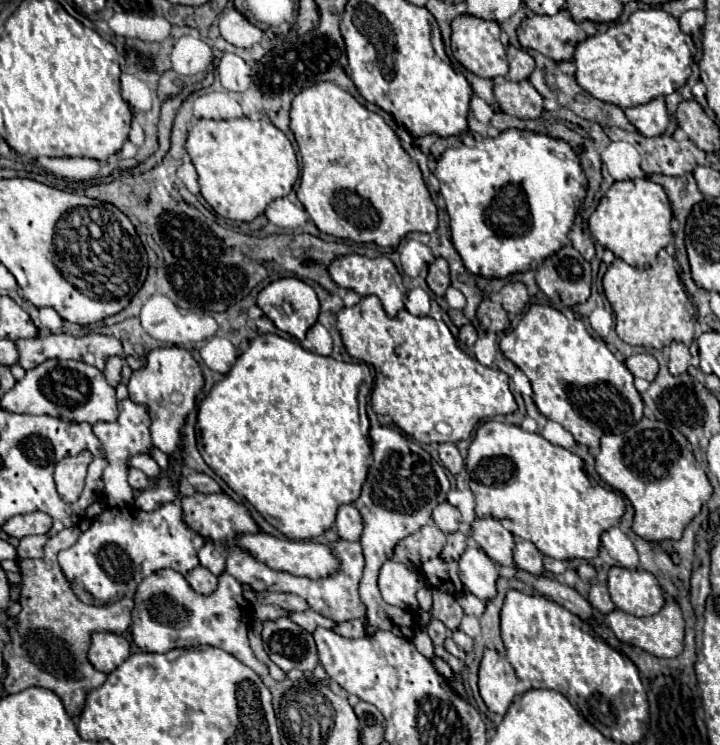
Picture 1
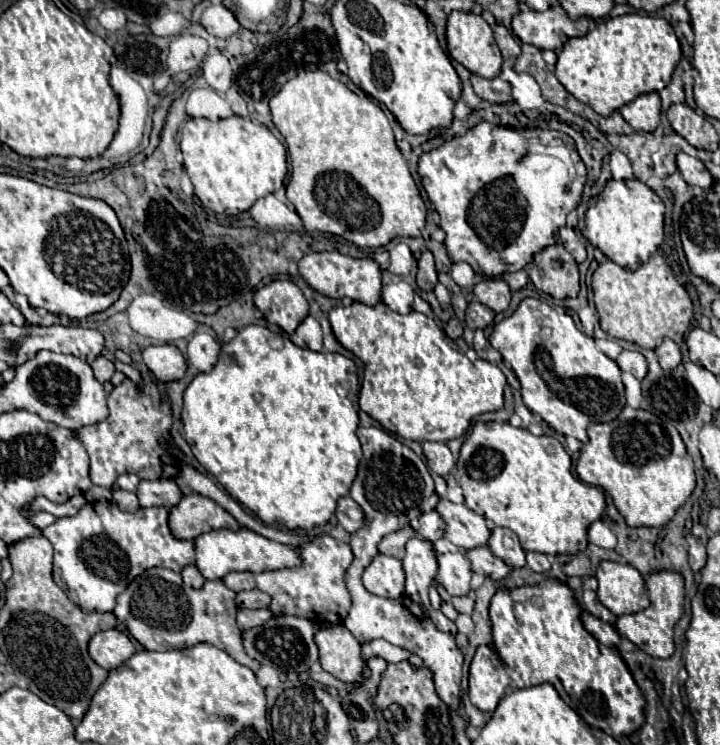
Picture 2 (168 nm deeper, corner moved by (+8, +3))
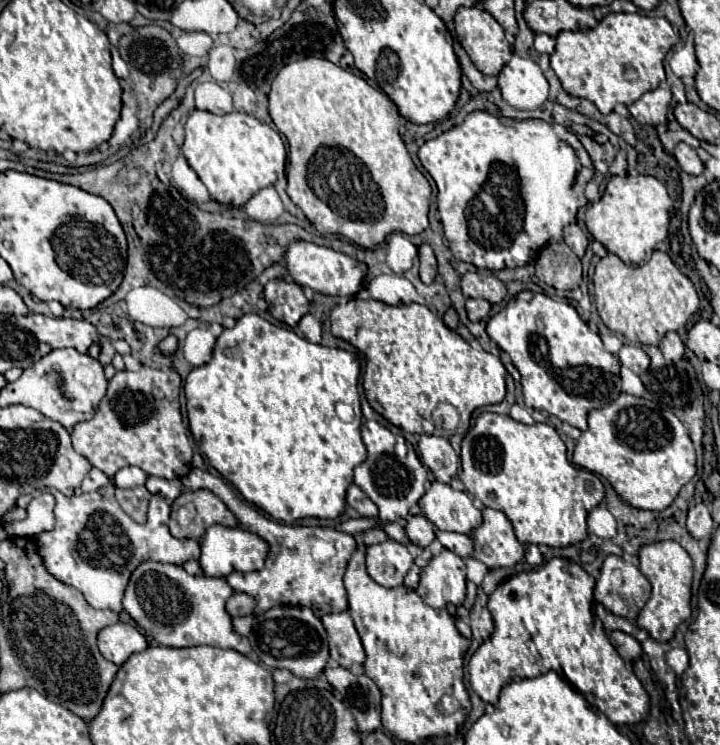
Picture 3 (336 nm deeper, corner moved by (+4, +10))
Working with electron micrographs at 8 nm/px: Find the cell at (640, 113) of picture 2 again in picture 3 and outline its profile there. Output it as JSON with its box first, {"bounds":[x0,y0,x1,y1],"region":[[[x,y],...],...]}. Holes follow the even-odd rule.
{"bounds":[628,88,672,126],"region":[[[656,88],[652,92],[646,92],[640,100],[636,100],[632,106],[628,106],[632,118],[638,124],[644,126],[658,126],[666,122],[668,114],[668,102],[672,100],[672,92],[664,88]]]}

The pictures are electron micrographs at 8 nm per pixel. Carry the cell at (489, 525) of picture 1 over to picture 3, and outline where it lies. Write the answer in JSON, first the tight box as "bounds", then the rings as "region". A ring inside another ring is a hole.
{"bounds":[418,480,480,534],"region":[[[436,480],[418,500],[418,510],[438,530],[472,534],[480,526],[480,508],[476,502],[466,492],[452,490],[448,484]]]}

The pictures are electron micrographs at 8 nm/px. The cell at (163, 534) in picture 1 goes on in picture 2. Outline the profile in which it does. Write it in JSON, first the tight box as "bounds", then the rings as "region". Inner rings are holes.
{"bounds":[42,501,194,611],"region":[[[96,501],[80,509],[76,517],[62,517],[58,523],[46,527],[42,535],[54,547],[54,581],[64,593],[86,611],[112,611],[116,597],[128,587],[128,583],[150,567],[166,567],[180,573],[186,565],[194,563],[194,541],[176,539],[168,527],[168,511],[164,507],[138,509],[136,513],[120,511],[114,501]]]}

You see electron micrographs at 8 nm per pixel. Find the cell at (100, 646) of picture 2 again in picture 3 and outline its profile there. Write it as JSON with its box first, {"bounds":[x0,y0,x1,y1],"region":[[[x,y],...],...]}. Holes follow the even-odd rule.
{"bounds":[98,622,148,666],"region":[[[116,622],[98,634],[98,648],[106,660],[122,666],[132,654],[146,650],[148,642],[144,634],[132,624]]]}

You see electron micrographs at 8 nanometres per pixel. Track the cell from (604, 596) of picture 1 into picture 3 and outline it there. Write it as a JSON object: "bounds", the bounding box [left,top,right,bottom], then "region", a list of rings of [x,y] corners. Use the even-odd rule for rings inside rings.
{"bounds":[596,604,636,636],"region":[[[596,604],[596,614],[598,614],[598,618],[602,620],[602,624],[604,624],[606,632],[620,630],[620,632],[626,632],[626,634],[630,634],[630,636],[634,636],[634,634],[636,634],[636,628],[634,628],[634,624],[632,624],[632,622],[628,622],[626,618],[614,616],[612,612],[604,610],[604,606],[600,606],[600,604]]]}

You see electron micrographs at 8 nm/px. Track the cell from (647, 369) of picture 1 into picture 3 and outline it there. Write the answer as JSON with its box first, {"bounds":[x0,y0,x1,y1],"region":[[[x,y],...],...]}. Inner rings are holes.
{"bounds":[618,344,650,376],"region":[[[624,344],[620,348],[620,352],[618,352],[618,360],[622,362],[622,366],[630,368],[638,376],[644,374],[648,370],[648,366],[650,366],[648,354],[640,346],[636,346],[636,344]]]}

